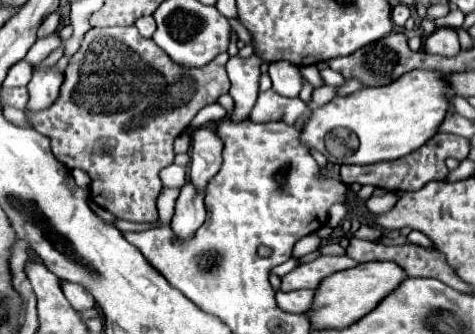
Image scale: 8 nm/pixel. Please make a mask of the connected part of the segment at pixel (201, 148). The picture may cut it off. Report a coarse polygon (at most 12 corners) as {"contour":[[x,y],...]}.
{"contour":[[191,134],[189,182],[205,194],[221,168],[221,138]]}

